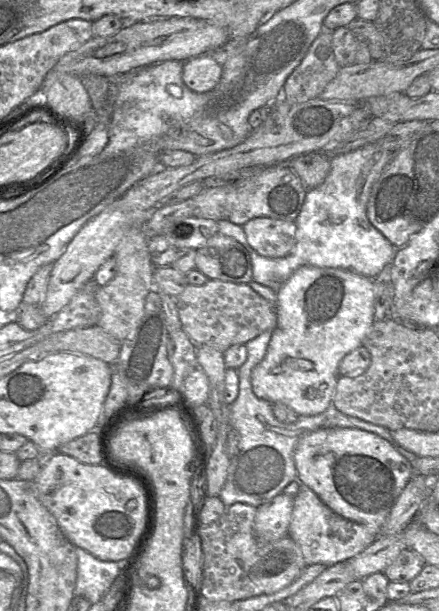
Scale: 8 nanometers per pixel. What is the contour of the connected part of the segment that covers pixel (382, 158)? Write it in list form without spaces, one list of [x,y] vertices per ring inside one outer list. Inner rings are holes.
[[[375,143],[367,144],[354,151],[332,155],[330,170],[324,182],[317,188],[307,190],[300,213],[295,222],[295,247],[285,257],[267,258],[259,255],[248,243],[243,227],[227,219],[217,221],[218,233],[231,237],[241,243],[250,254],[252,264],[252,279],[275,292],[300,267],[315,266],[320,268],[341,268],[351,270],[363,276],[375,278],[383,267],[392,262],[397,248],[369,221],[367,217],[367,202],[373,184],[380,177],[385,166],[393,158],[394,152],[385,150]],[[271,274],[279,275],[279,282],[271,279]]]

